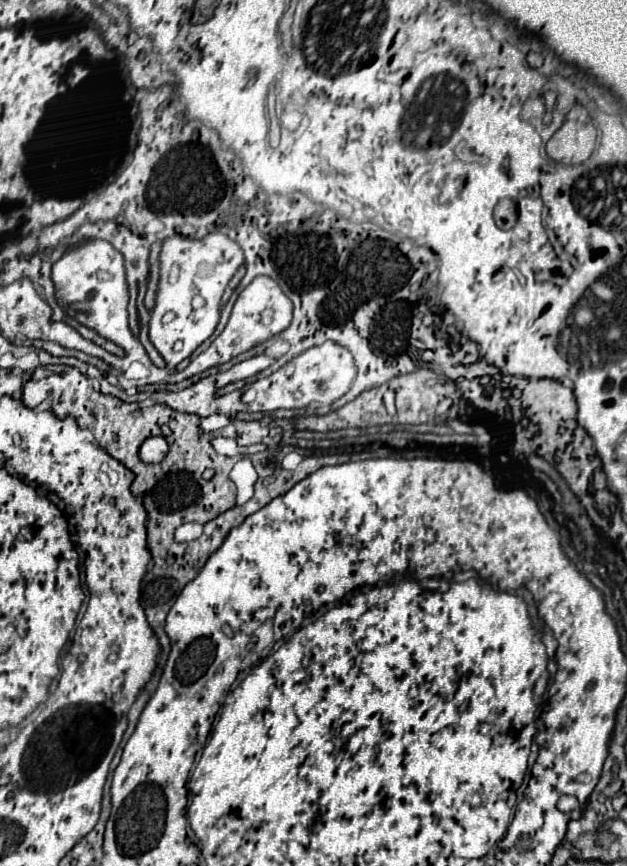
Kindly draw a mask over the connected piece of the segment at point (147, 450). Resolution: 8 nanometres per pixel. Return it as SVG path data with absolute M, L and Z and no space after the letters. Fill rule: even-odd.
M157 436L157 438L149 438L143 442L139 454L141 454L141 460L143 462L161 462L167 454L167 440L163 436Z

